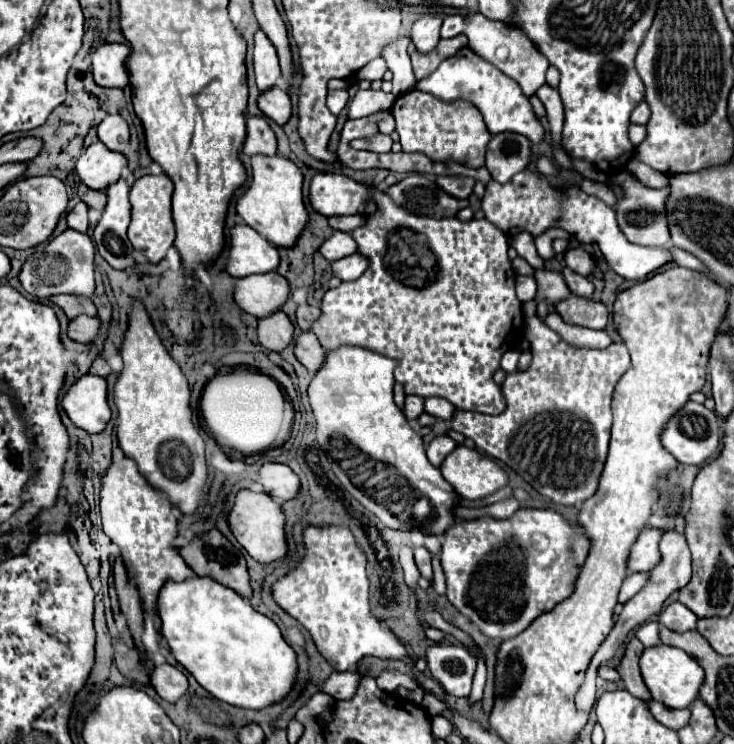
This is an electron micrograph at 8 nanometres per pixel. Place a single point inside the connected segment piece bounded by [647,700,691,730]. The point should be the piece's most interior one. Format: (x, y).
(675, 719)

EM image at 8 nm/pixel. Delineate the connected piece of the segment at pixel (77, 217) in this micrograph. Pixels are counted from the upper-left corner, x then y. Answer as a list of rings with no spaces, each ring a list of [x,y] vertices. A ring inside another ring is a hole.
[[[79,202],[69,214],[67,214],[67,224],[69,228],[77,230],[77,232],[87,232],[89,228],[89,218],[87,218],[87,212],[89,212],[89,206]]]

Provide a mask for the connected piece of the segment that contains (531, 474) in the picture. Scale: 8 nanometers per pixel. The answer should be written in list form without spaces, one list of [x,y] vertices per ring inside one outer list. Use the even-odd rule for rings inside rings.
[[[537,316],[525,320],[525,336],[531,344],[531,354],[533,354],[533,362],[527,370],[518,370],[521,354],[519,350],[510,349],[501,358],[501,368],[507,370],[507,378],[503,382],[507,410],[497,416],[457,410],[451,420],[451,426],[455,432],[461,432],[465,438],[475,440],[477,448],[489,454],[491,458],[511,466],[539,494],[563,506],[577,506],[597,490],[597,480],[601,476],[607,458],[607,446],[611,436],[611,422],[613,422],[611,392],[617,380],[629,370],[631,358],[625,344],[611,344],[603,350],[569,346],[557,332],[545,326]]]

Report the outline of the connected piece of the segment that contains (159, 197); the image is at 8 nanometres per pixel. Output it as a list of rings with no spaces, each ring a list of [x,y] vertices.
[[[167,174],[141,176],[139,180],[135,180],[129,192],[133,210],[131,210],[131,224],[127,234],[133,248],[143,252],[153,264],[165,258],[167,250],[173,246],[173,240],[175,240],[175,228],[171,218],[171,194],[173,194],[173,182]]]

